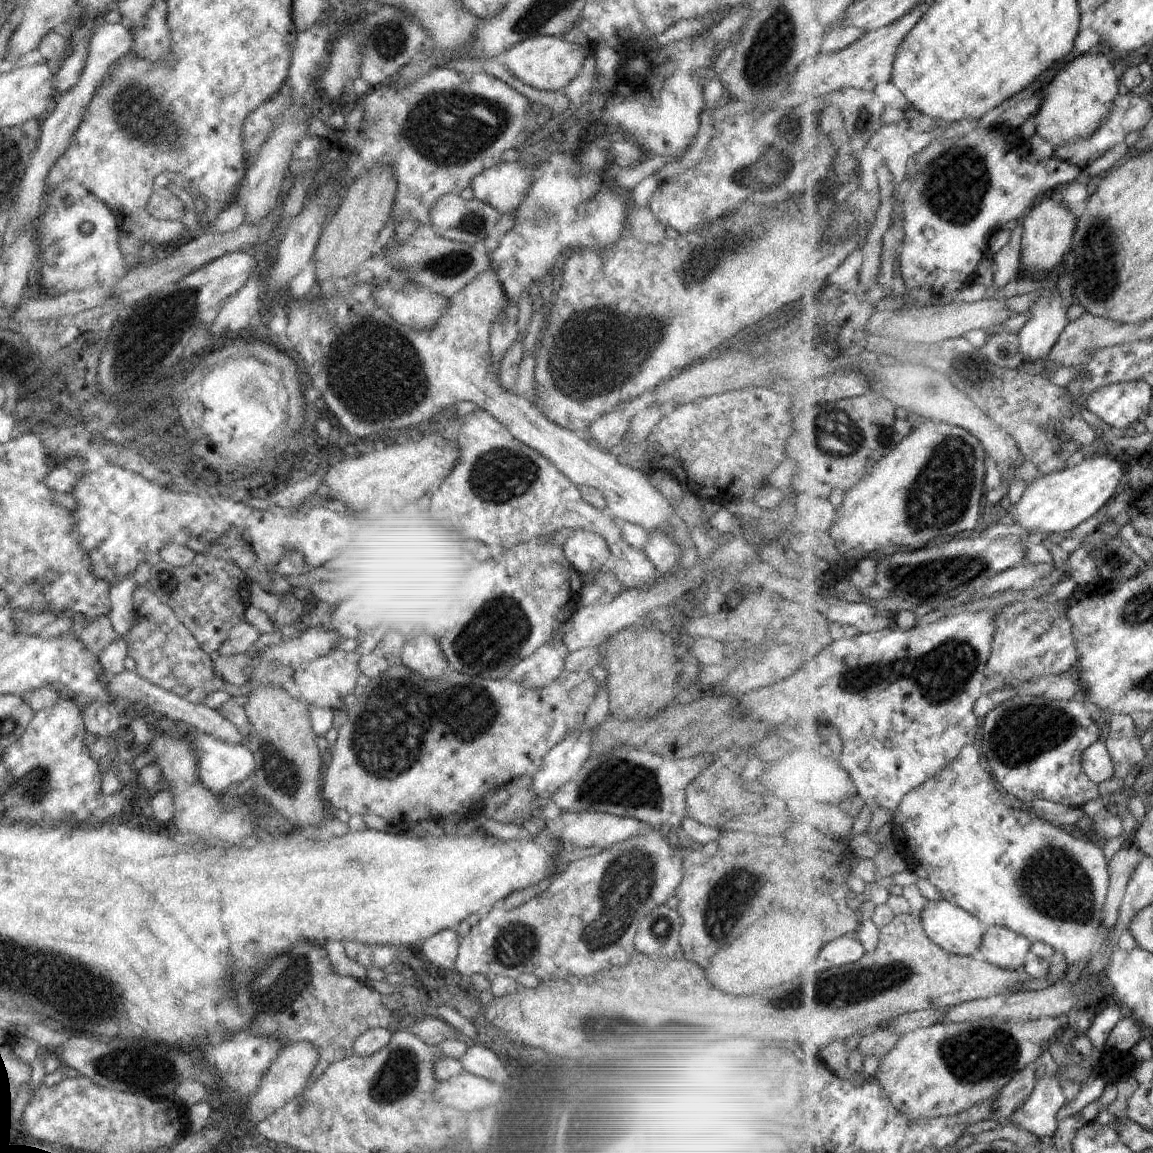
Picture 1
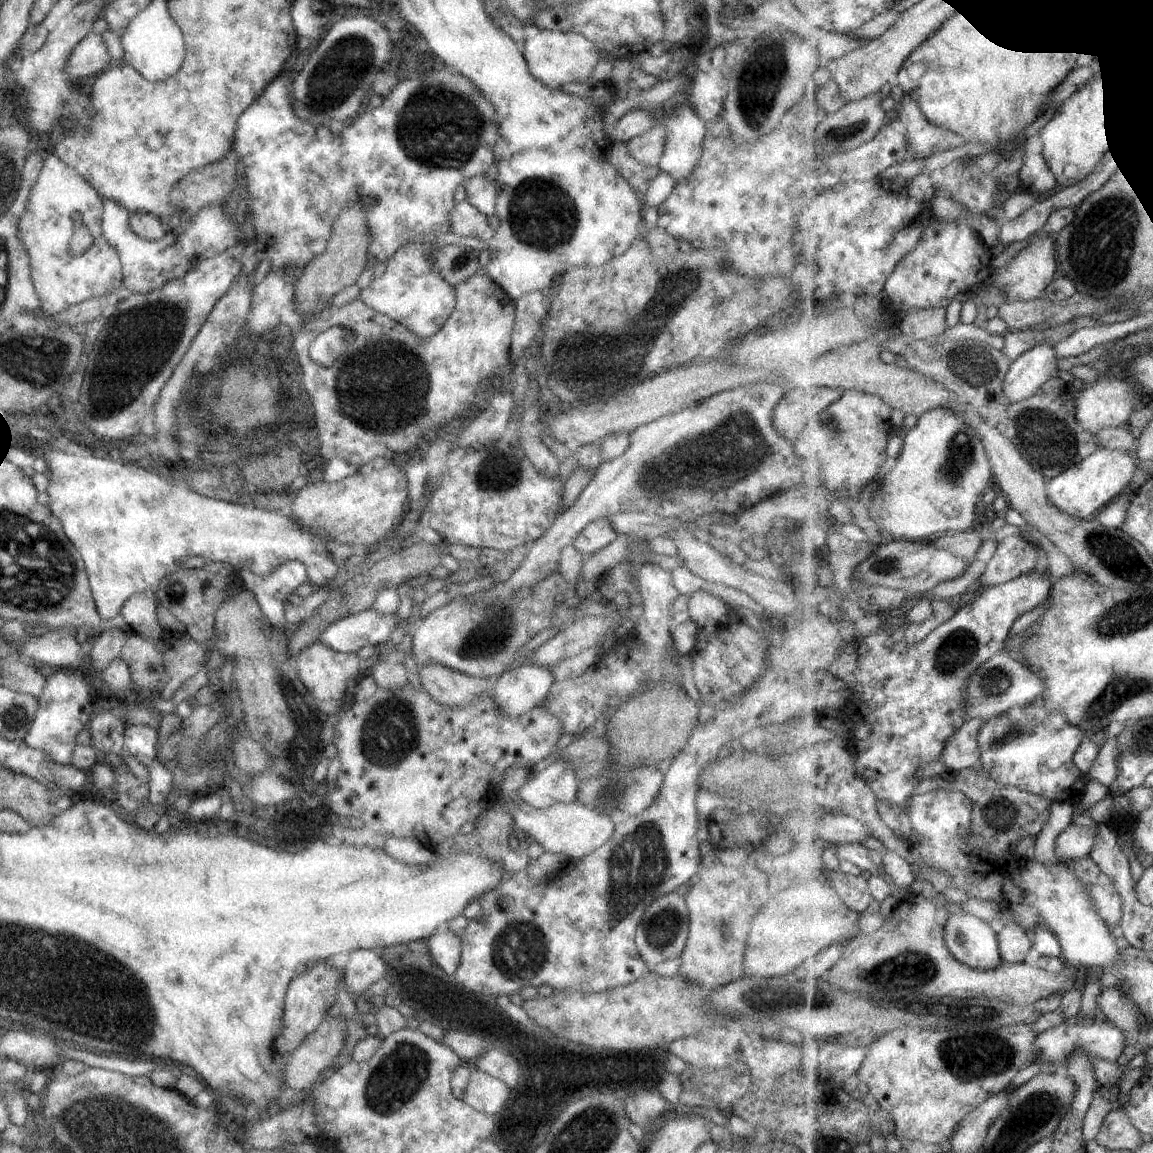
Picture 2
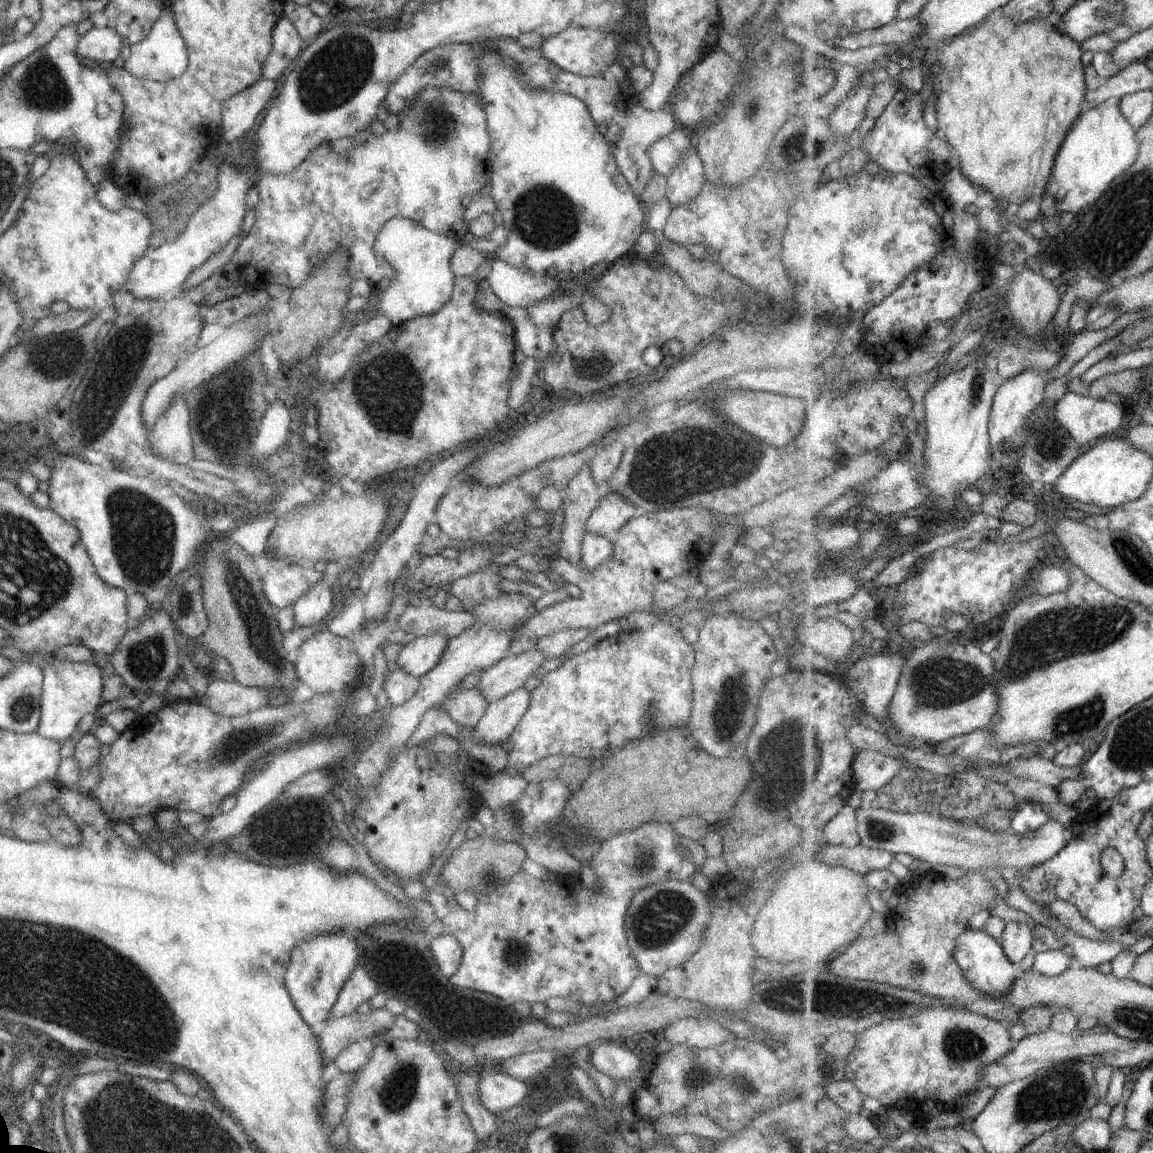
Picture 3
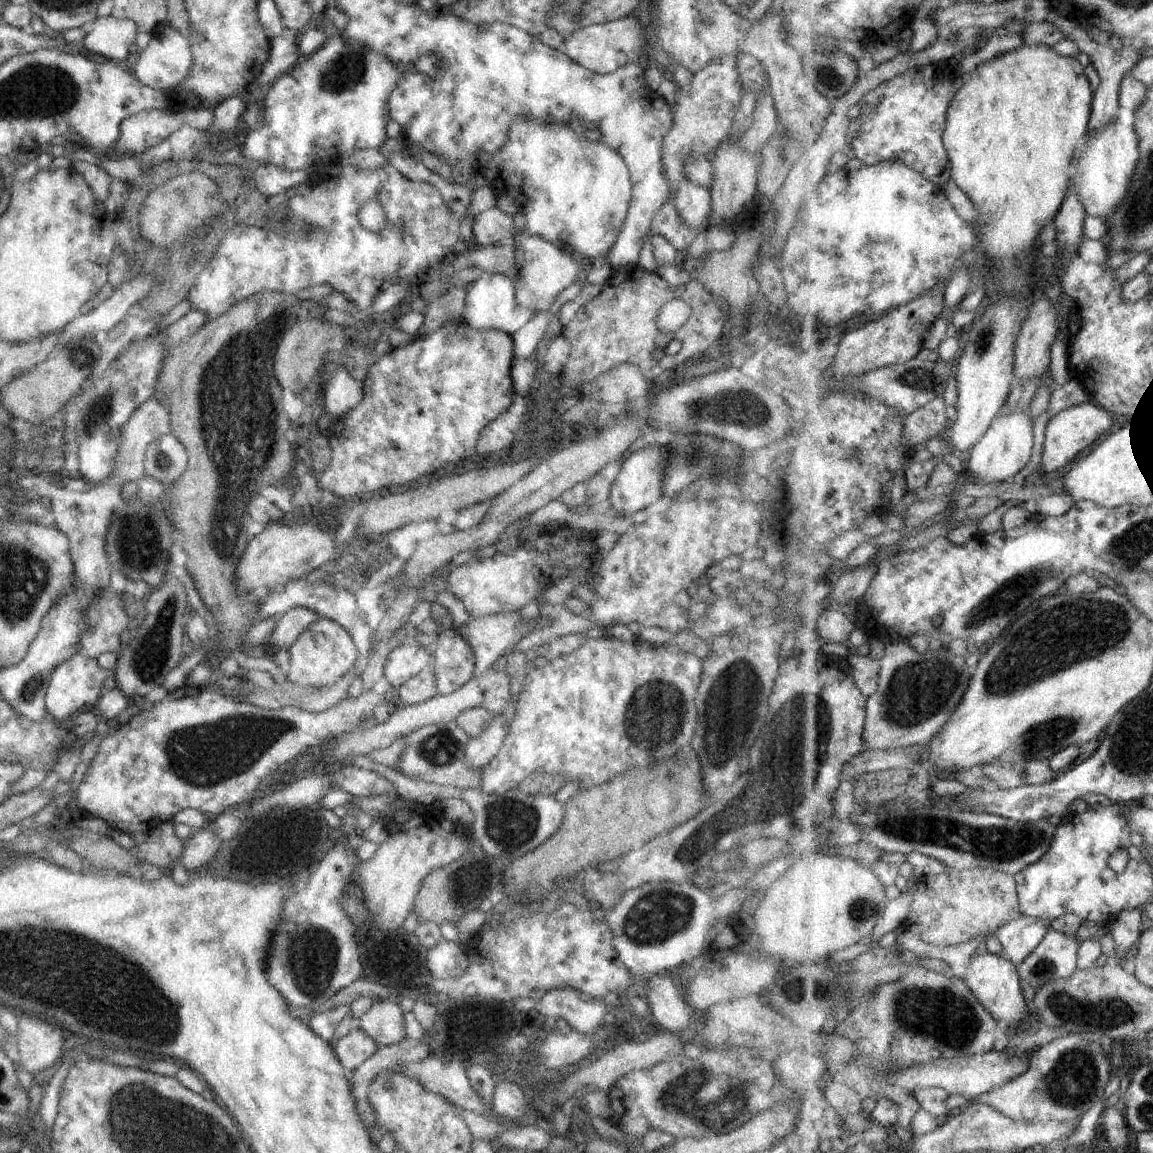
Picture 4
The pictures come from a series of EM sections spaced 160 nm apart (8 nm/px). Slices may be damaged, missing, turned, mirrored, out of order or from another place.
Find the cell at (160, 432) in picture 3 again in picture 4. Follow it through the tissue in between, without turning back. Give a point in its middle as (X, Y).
(164, 460)

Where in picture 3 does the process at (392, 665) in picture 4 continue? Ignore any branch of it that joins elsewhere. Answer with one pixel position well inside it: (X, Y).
(418, 657)

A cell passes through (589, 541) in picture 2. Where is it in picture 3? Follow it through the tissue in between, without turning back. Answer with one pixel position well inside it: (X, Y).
(614, 510)

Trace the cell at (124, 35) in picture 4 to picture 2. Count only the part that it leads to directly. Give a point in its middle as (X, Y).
(90, 57)

